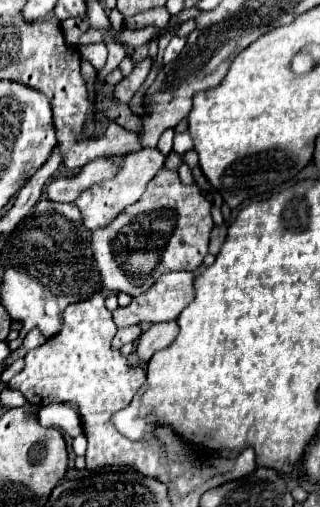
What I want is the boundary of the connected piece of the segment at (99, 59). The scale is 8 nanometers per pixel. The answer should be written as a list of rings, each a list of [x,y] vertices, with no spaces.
[[[100,42],[100,44],[92,44],[92,46],[80,46],[80,54],[96,68],[96,72],[100,72],[106,64],[108,52],[106,52],[106,46]]]

